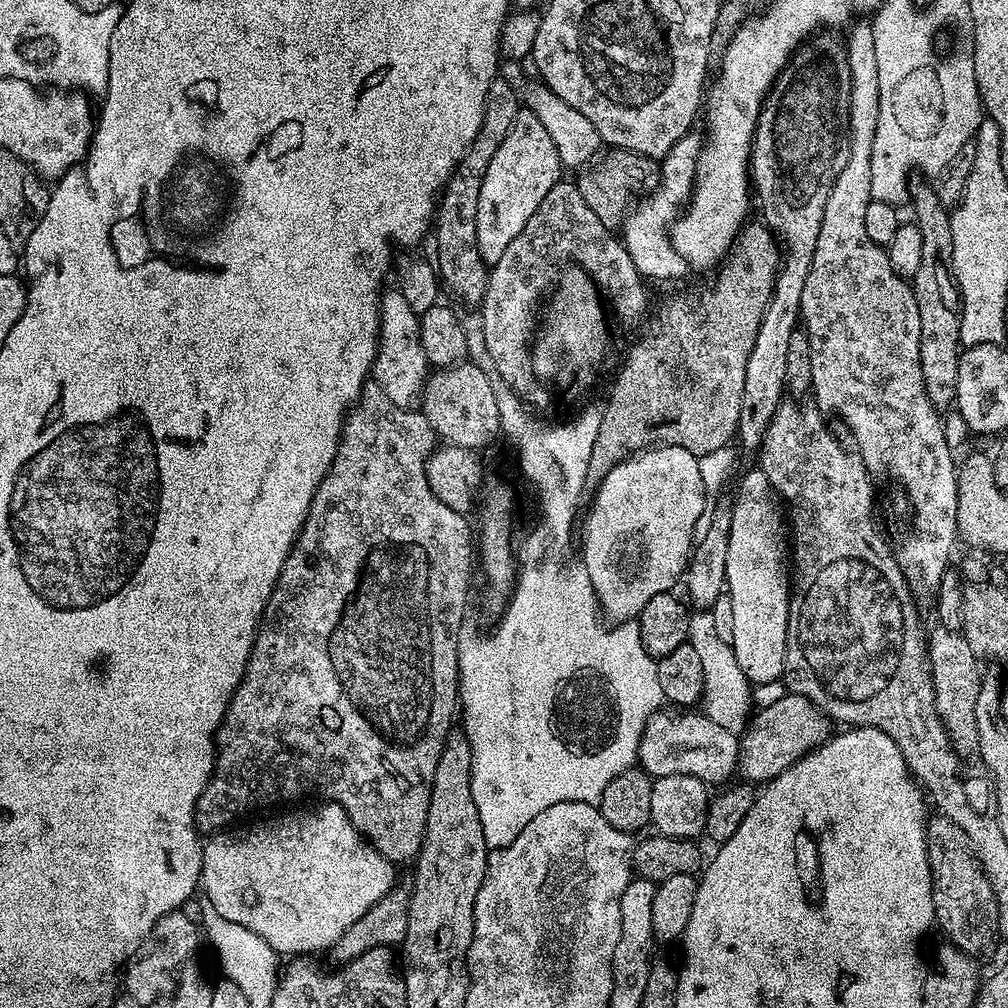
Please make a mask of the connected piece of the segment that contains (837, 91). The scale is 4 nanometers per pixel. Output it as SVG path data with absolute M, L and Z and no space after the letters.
M831 31L813 34L792 54L788 65L778 74L772 91L764 100L756 123L756 135L752 137L750 180L754 192L760 195L764 210L763 223L773 229L782 245L782 259L776 273L776 285L766 314L762 314L762 326L754 338L754 350L750 350L750 362L746 362L746 386L742 390L742 414L738 418L738 444L744 448L759 449L762 438L786 396L786 353L789 352L790 334L801 323L800 303L802 286L806 286L806 274L814 258L814 246L818 246L818 230L822 230L822 214L826 211L826 198L846 166L848 157L848 107L850 106L850 66L848 50L843 39Z

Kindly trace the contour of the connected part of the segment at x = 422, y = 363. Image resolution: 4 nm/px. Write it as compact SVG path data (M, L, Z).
M399 290L385 291L380 297L380 332L376 336L376 357L370 373L371 383L377 384L382 394L386 394L390 402L394 402L394 406L411 409L415 405L412 403L421 399L424 381L429 375L430 365L420 341L420 316L410 310L409 303Z

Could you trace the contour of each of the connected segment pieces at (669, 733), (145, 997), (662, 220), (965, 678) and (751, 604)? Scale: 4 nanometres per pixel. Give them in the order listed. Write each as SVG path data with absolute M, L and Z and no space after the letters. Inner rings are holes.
M661 710L646 722L636 748L639 767L652 778L668 775L692 775L708 786L723 785L731 772L737 771L740 762L740 741L730 730L699 711L685 716L671 716L668 710Z
M179 910L163 916L152 928L152 933L144 940L122 972L122 988L134 1002L141 1006L151 1006L156 1000L171 997L176 990L180 969L193 959L196 947L202 944L201 929L194 922L184 918Z
M689 132L676 142L659 163L653 190L645 193L640 198L642 200L638 200L621 221L621 243L646 280L676 280L689 273L688 263L673 248L670 227L671 221L679 219L683 209L691 201L703 141L701 135L699 137L695 132Z
M933 626L926 632L926 651L928 653L928 672L932 675L934 706L942 726L952 743L952 749L962 758L975 757L980 751L978 738L978 694L982 687L980 680L981 661L970 650L970 642L954 630Z
M758 468L746 473L732 502L729 549L726 550L725 589L732 602L733 638L730 643L736 662L753 685L779 679L785 671L785 646L788 644L789 598L788 532L781 503L769 479Z

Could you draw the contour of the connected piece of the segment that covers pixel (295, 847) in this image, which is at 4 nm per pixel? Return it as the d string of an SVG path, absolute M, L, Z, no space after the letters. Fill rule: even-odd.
M324 802L319 807L317 812L288 810L285 816L276 816L261 824L236 826L209 835L203 845L200 884L202 892L213 902L214 910L231 922L252 930L274 951L286 954L288 958L331 949L345 930L354 926L354 922L358 922L358 918L370 911L397 883L393 861L378 854L375 846L356 831L340 806Z

